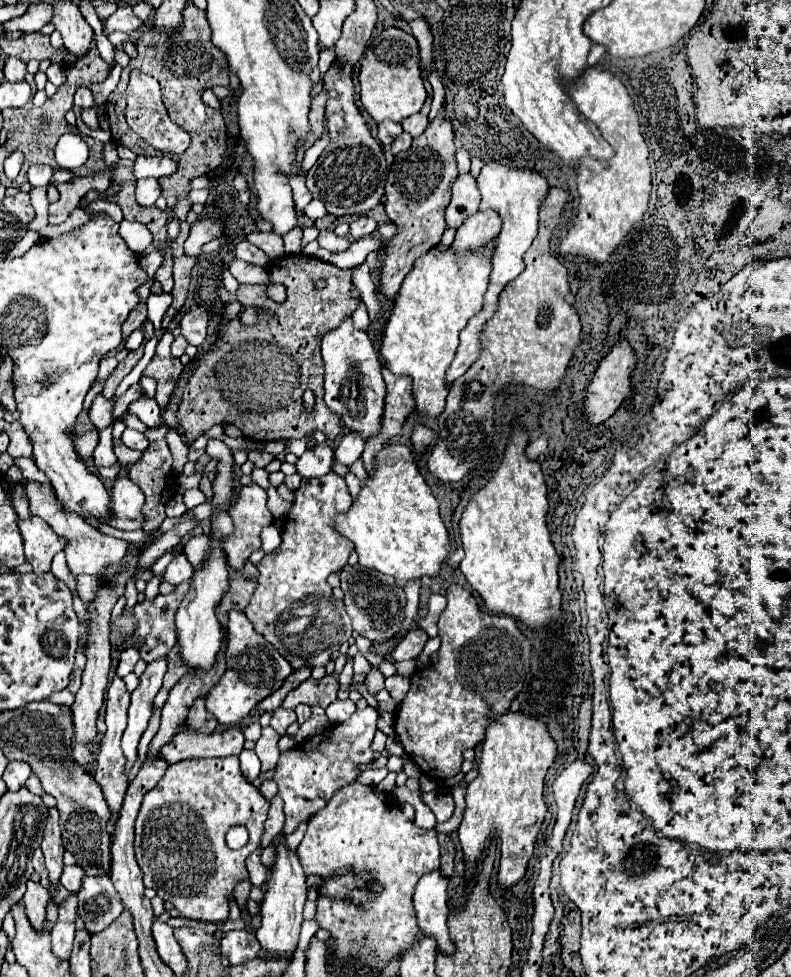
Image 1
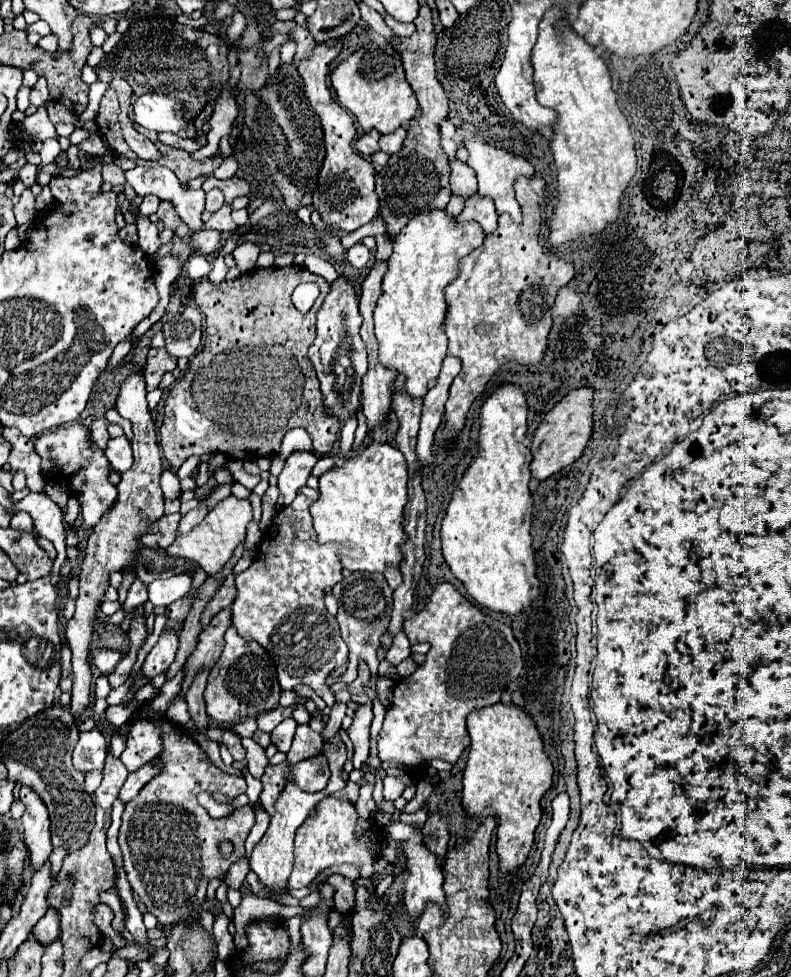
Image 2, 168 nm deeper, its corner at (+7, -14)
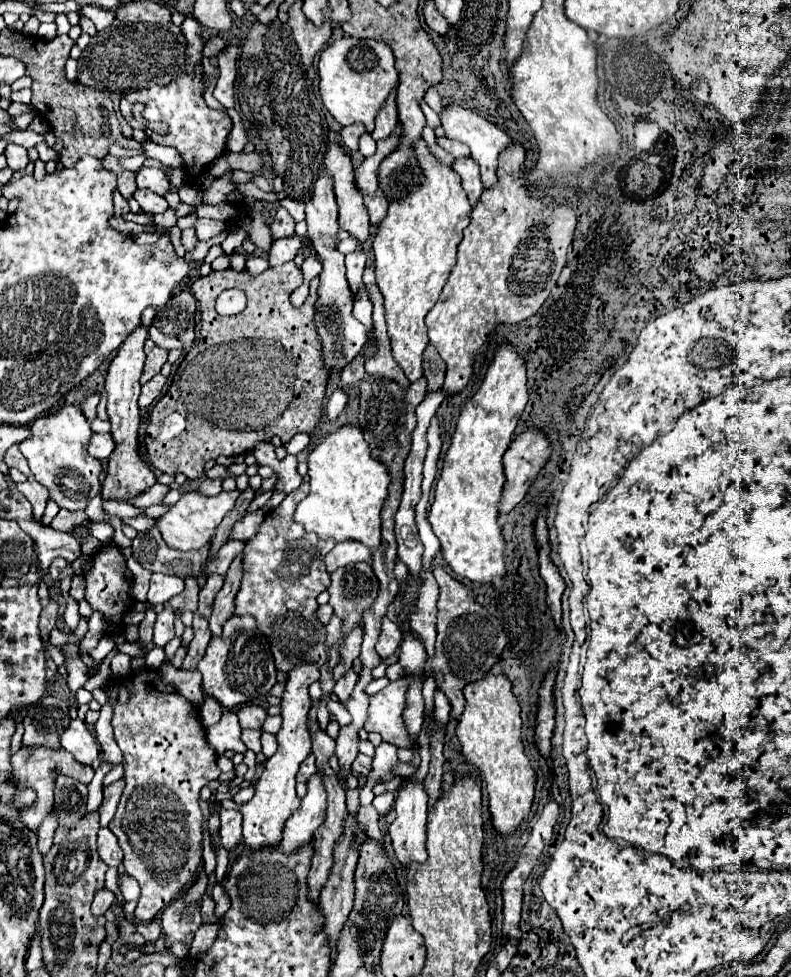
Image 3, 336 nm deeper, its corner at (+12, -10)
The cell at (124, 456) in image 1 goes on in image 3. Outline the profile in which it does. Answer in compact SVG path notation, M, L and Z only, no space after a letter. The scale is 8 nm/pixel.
M93 394L85 400L85 404L81 404L81 410L89 422L93 422L97 418L97 402L99 402L99 394Z

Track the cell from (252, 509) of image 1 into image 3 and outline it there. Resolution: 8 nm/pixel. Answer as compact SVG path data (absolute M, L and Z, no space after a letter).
M233 490L233 492L221 492L213 498L207 498L207 496L201 496L199 492L187 492L181 496L181 500L177 504L171 506L171 510L167 514L163 514L159 520L157 520L157 528L163 536L163 540L175 548L175 550L199 550L207 544L211 544L215 532L217 532L217 526L221 524L221 520L225 518L227 512L231 512L235 508L235 502L239 498L239 492Z

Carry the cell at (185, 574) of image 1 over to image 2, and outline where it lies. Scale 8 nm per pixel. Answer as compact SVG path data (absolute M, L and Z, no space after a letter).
M186 574L170 576L170 578L160 578L148 586L148 600L154 606L170 606L172 602L184 598L190 592L192 578Z

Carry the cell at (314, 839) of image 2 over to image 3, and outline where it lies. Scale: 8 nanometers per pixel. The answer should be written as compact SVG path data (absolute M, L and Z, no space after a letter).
M315 774L307 784L307 796L301 800L301 808L285 822L281 850L295 854L303 846L313 842L315 830L327 818L327 796L321 784L321 774Z

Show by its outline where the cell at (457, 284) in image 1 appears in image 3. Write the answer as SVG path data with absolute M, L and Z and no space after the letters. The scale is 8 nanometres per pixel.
M423 140L415 144L415 152L425 172L425 182L403 200L389 204L387 216L373 240L375 278L385 298L385 320L393 358L409 382L423 376L423 352L429 344L425 316L437 302L451 266L455 266L457 246L463 240L463 230L471 222L471 204L453 168L441 166Z

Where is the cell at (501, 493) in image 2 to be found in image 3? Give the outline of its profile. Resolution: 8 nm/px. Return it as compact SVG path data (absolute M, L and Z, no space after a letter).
M503 344L495 352L481 388L461 410L457 432L453 434L435 488L429 522L441 542L443 558L457 576L475 584L491 584L495 578L507 576L505 538L503 526L499 524L499 502L505 486L503 454L513 442L513 432L527 400L525 362Z

